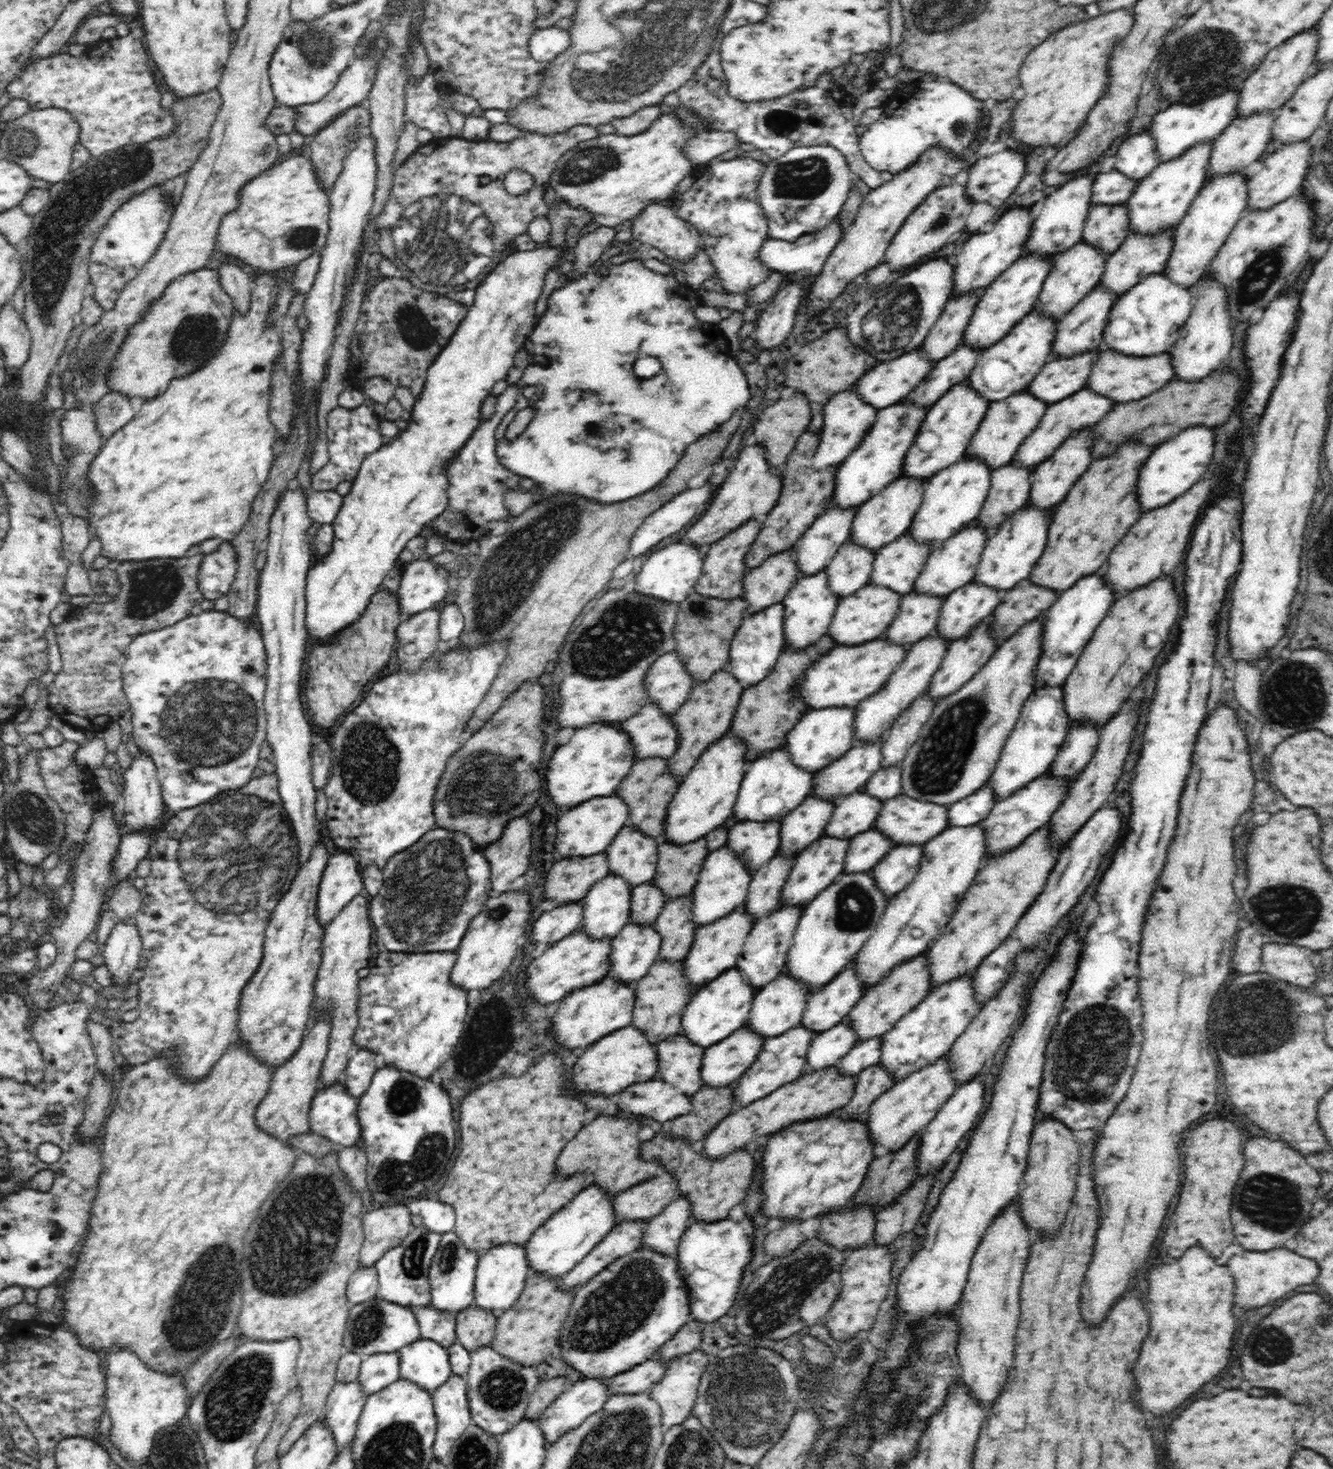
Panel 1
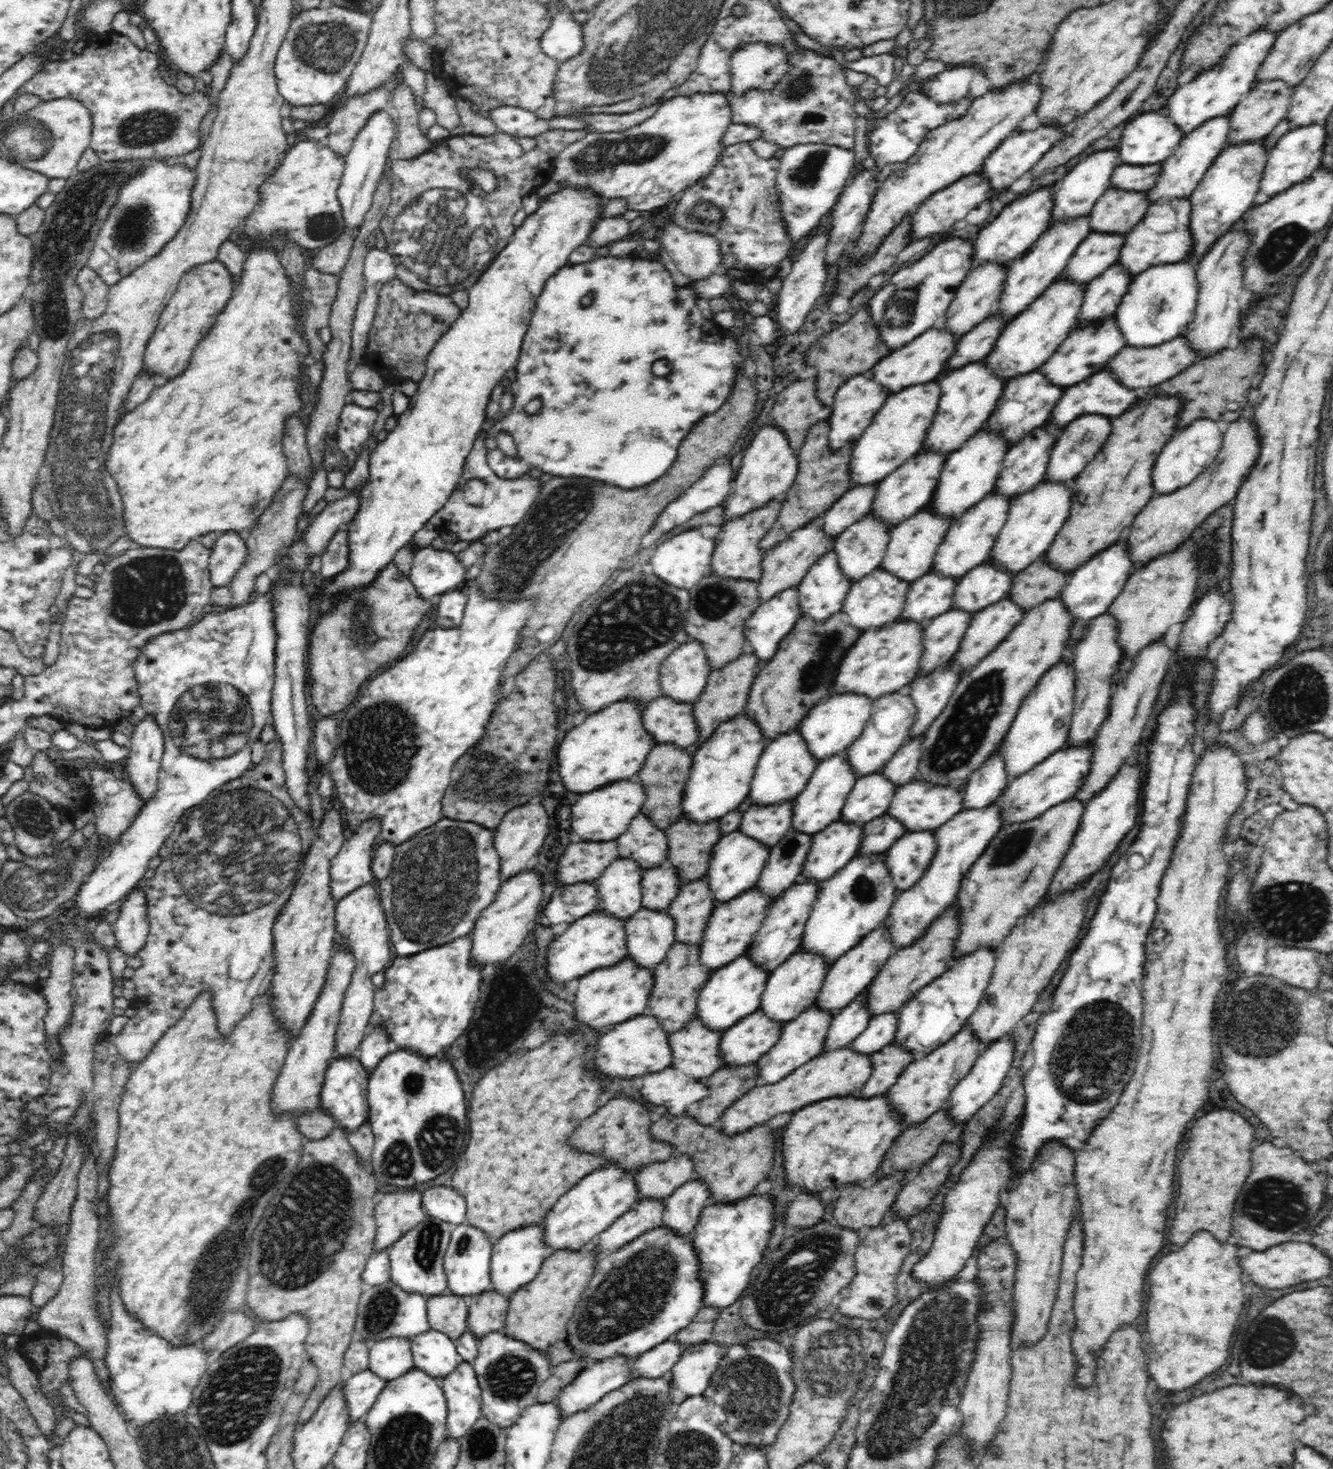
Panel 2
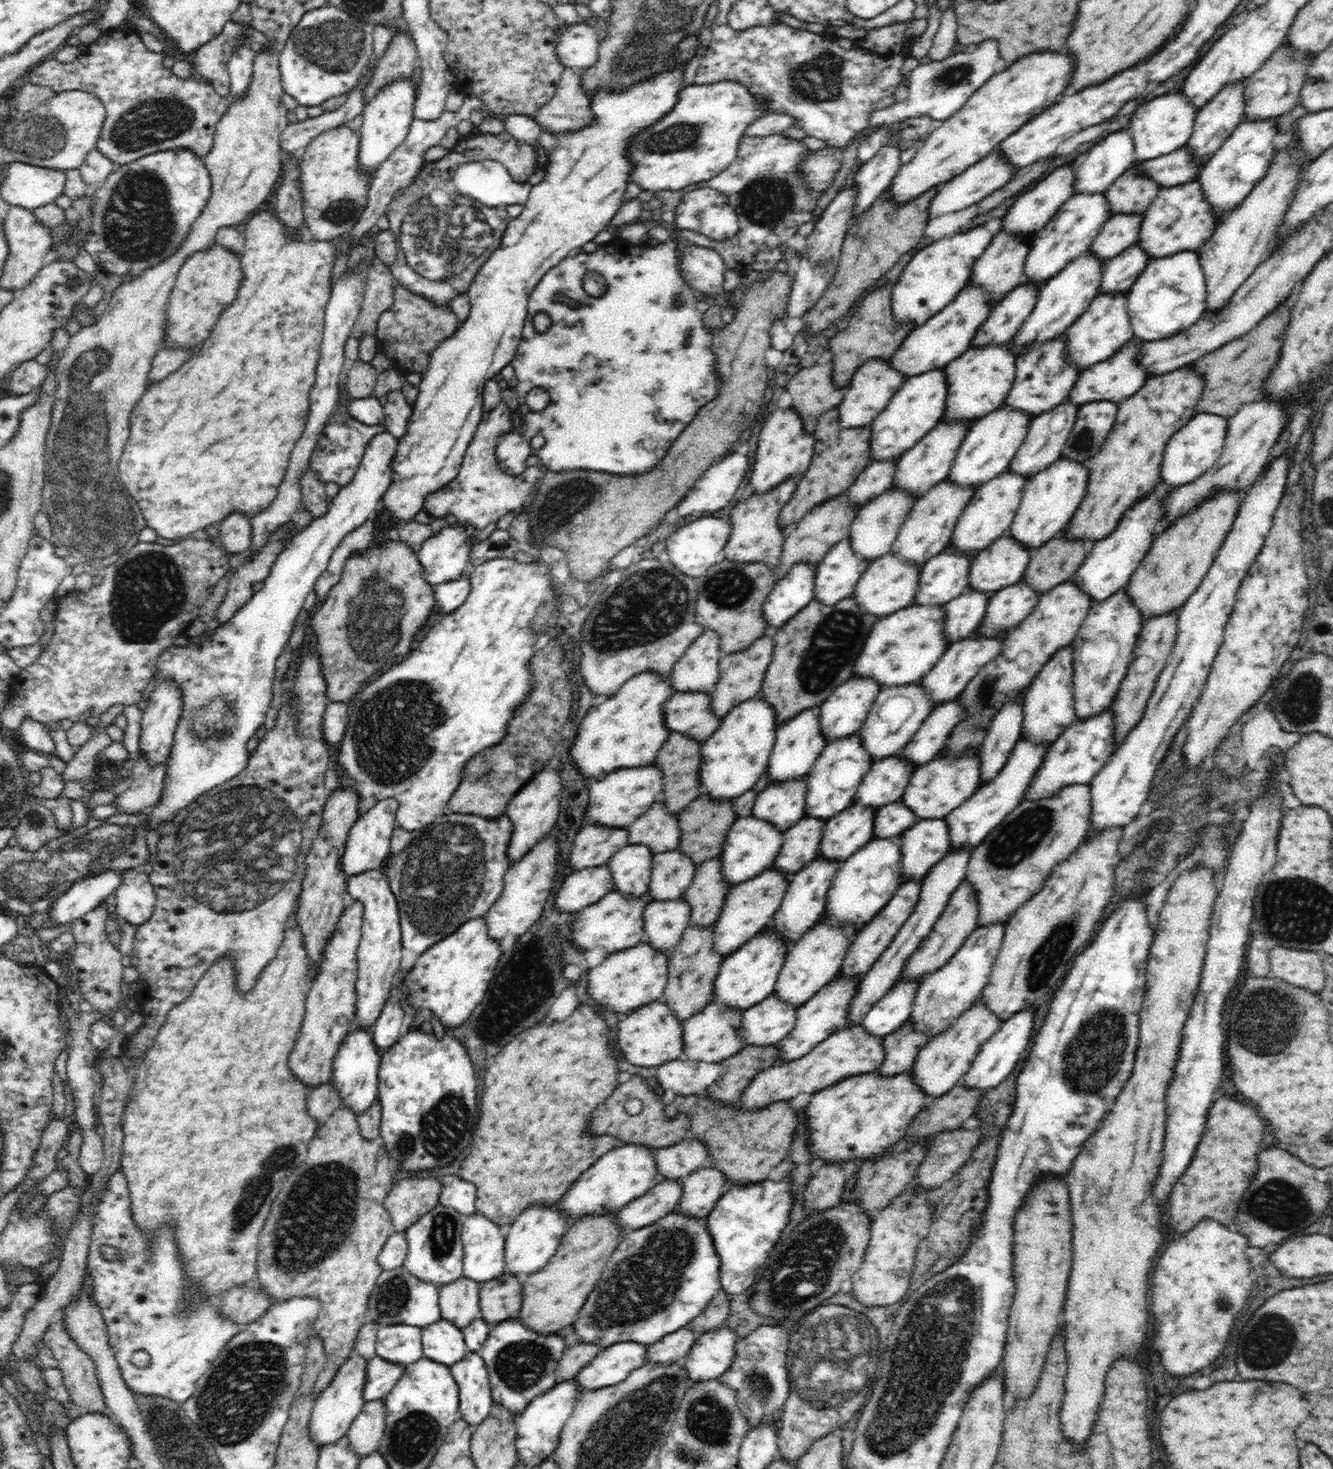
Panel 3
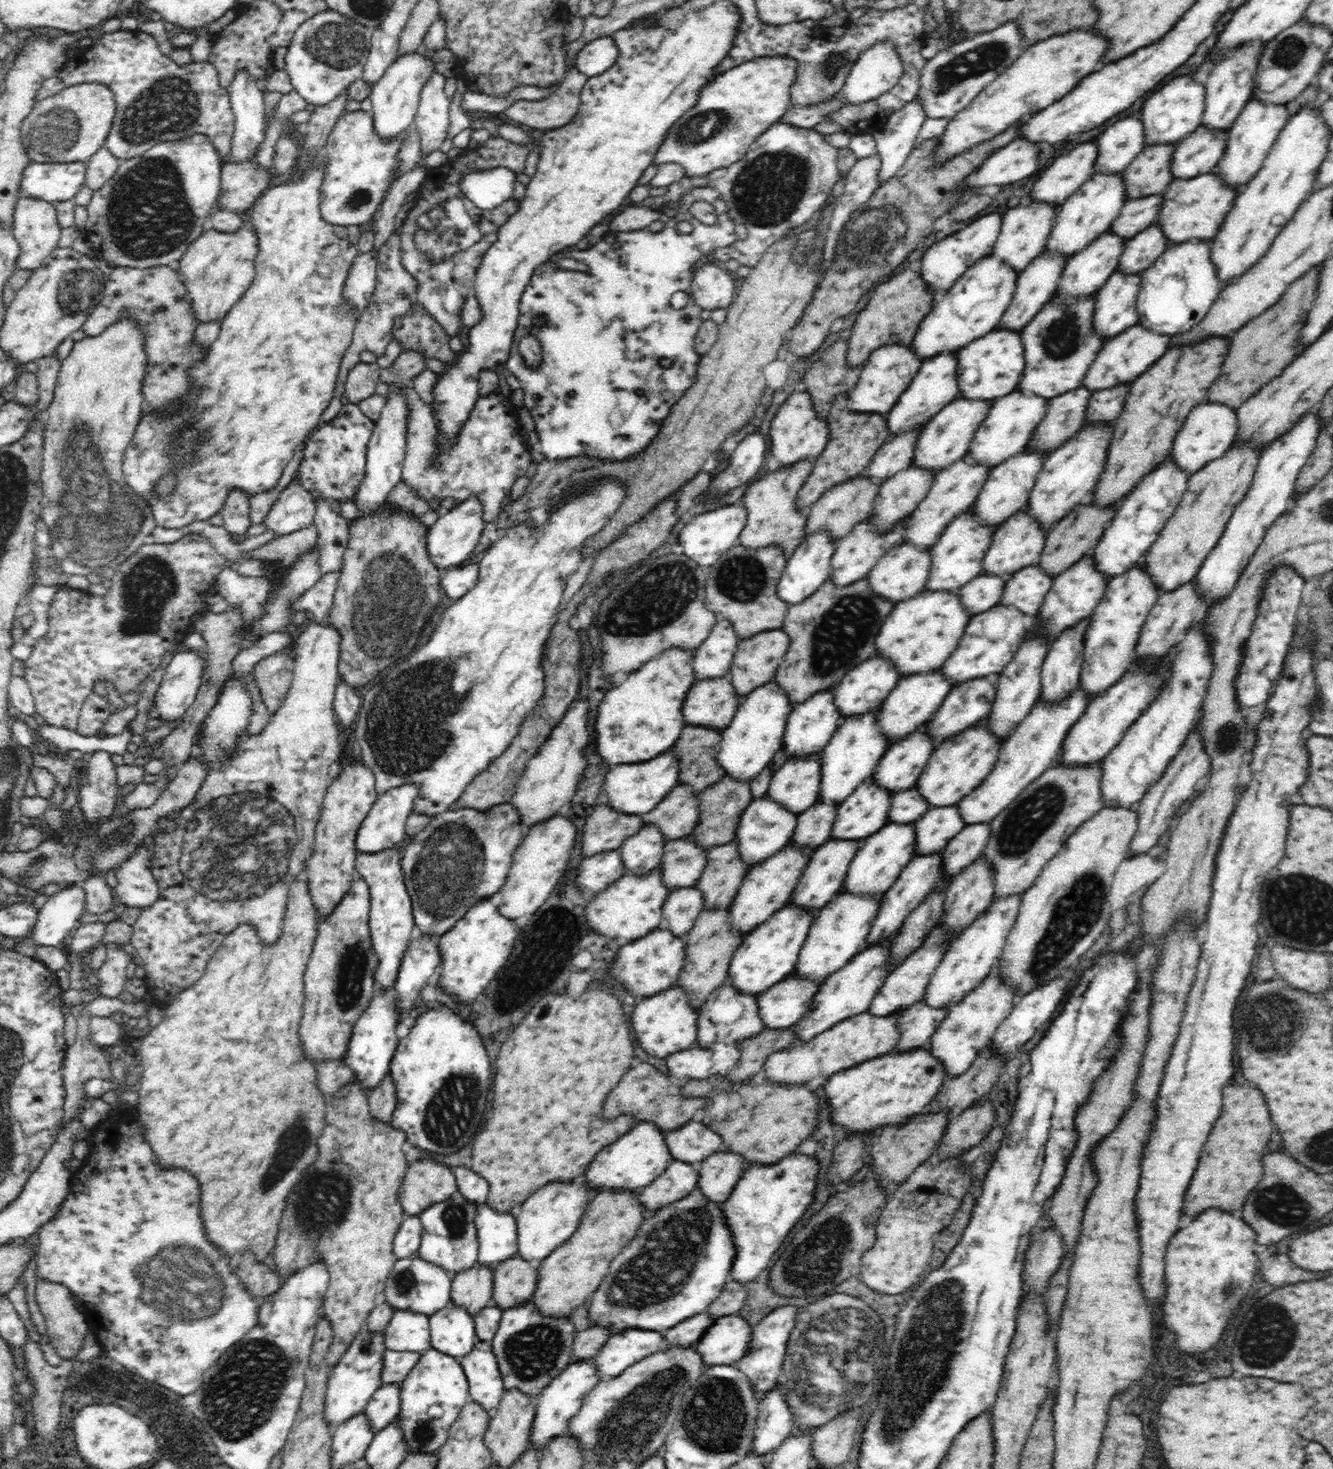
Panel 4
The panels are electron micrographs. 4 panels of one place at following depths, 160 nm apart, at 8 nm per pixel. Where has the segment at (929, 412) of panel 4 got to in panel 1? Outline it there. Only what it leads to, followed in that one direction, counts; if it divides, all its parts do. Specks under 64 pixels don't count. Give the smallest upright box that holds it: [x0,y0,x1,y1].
[831,400,928,508]

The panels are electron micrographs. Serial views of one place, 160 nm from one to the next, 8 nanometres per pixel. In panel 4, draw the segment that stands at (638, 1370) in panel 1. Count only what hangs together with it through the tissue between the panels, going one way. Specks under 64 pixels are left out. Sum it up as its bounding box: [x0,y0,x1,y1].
[664,1312,715,1347]

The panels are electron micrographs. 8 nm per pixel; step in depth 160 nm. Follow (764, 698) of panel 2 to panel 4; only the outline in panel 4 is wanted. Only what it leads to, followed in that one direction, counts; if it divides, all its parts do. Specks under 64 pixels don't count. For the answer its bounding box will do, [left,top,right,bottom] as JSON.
[773,576,894,706]

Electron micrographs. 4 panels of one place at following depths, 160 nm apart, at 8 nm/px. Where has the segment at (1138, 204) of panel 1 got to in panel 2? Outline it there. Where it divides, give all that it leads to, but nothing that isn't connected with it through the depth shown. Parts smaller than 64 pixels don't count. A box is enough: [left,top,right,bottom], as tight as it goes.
[1147,112,1232,203]

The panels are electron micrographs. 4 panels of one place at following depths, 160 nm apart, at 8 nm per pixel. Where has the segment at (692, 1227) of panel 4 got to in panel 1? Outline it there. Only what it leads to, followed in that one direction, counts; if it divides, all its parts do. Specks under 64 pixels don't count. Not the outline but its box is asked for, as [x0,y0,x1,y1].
[557,1247,692,1379]

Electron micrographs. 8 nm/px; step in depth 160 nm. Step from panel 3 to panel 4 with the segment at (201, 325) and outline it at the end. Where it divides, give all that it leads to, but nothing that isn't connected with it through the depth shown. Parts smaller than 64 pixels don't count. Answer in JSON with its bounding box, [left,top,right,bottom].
[179,226,258,323]

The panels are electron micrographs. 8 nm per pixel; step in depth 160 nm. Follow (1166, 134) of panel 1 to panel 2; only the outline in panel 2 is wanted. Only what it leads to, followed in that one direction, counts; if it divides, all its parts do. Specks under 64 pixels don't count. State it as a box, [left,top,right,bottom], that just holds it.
[1166,28,1278,136]

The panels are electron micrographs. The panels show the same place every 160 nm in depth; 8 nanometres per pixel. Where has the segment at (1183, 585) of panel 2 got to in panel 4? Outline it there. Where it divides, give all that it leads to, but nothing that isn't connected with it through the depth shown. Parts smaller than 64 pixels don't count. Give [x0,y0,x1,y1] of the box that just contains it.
[1143,440,1263,593]

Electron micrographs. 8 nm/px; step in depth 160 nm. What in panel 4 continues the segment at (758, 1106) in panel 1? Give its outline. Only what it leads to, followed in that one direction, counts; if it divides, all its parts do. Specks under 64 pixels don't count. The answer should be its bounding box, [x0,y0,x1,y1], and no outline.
[763,1012,900,1083]

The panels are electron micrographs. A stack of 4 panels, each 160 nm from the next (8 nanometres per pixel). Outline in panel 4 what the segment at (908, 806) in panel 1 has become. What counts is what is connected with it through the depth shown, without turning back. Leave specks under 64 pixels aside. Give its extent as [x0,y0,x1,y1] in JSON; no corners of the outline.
[914,716,1004,807]

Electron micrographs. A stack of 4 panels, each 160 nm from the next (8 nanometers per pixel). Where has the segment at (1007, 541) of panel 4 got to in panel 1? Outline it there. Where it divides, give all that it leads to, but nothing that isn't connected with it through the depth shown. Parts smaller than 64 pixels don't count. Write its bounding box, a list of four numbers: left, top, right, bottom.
[935,582,1002,640]

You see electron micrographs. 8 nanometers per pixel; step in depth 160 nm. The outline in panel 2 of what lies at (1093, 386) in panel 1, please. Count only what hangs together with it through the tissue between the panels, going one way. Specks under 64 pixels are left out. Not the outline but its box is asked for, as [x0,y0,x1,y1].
[1105,335,1198,392]

